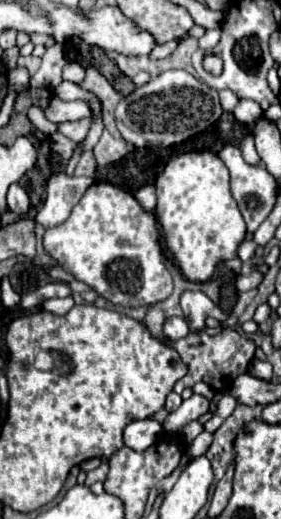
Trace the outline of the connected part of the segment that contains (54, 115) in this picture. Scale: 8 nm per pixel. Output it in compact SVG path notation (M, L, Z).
M53 98L51 104L45 108L45 116L51 122L75 122L81 118L89 118L93 114L91 104L87 100L75 100L75 102L63 102Z

